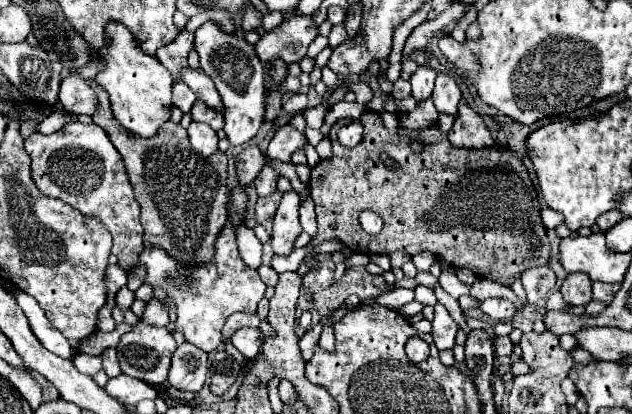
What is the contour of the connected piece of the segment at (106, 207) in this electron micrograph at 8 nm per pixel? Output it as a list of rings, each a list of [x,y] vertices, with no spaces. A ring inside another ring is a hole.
[[[72,121],[50,135],[32,133],[24,147],[32,159],[32,177],[40,191],[48,197],[62,199],[84,215],[98,217],[114,237],[112,253],[118,257],[118,265],[124,269],[132,267],[132,263],[136,263],[136,255],[144,249],[140,205],[134,199],[134,189],[124,169],[122,155],[116,151],[106,131],[96,123],[84,125],[80,121]]]

